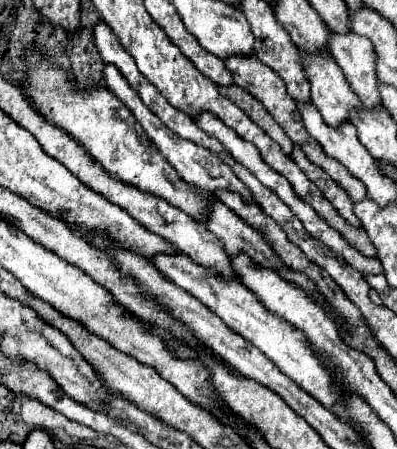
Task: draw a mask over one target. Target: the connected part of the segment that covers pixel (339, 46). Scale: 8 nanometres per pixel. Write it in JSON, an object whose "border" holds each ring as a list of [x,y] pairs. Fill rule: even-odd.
{"border":[[[330,32],[328,52],[342,68],[350,88],[360,96],[362,106],[380,106],[380,94],[376,90],[374,54],[368,38],[354,32]]]}

